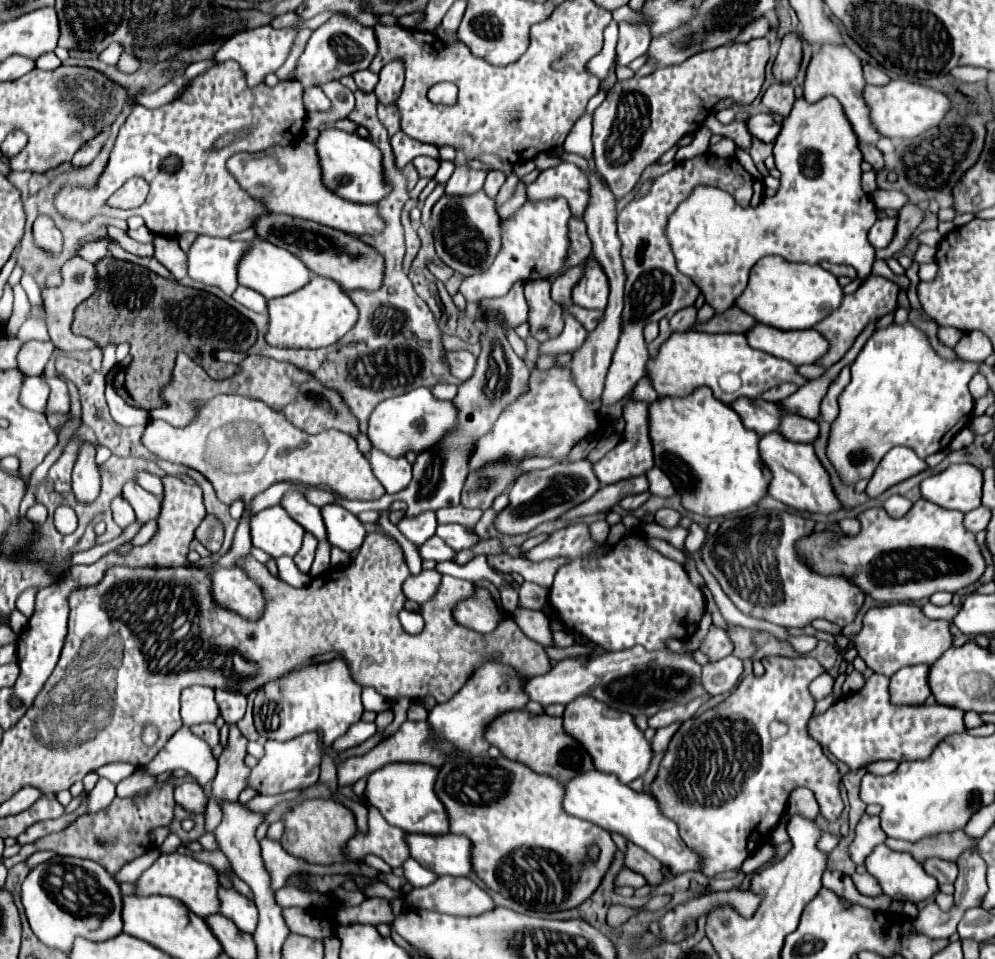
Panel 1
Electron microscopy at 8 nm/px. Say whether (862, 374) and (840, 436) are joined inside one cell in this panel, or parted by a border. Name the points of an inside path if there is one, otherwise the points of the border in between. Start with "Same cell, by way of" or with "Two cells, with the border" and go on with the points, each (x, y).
Same cell, by way of (864, 397)

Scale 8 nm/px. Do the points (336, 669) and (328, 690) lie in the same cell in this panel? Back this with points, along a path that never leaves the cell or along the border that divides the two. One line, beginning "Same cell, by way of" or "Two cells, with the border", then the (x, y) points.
Same cell, by way of (335, 680)

